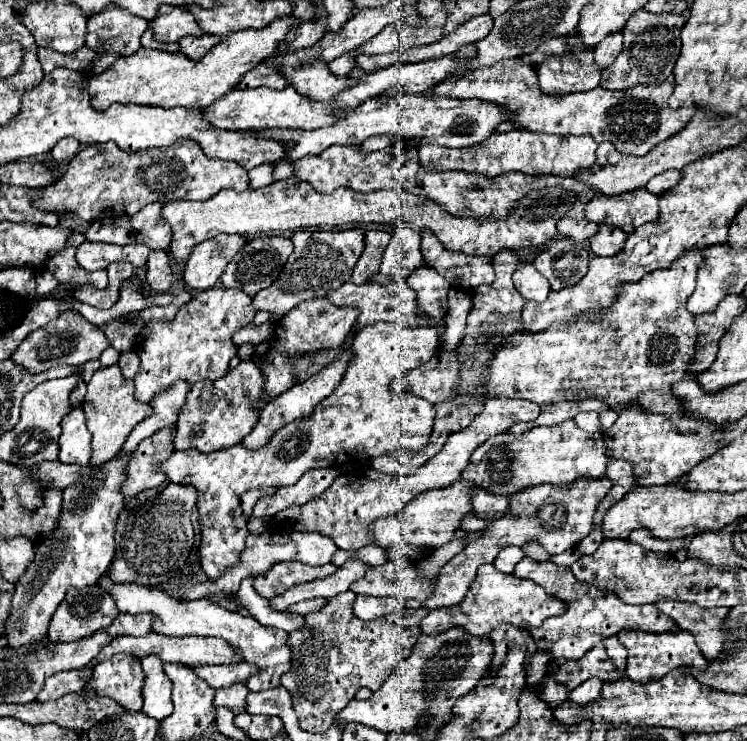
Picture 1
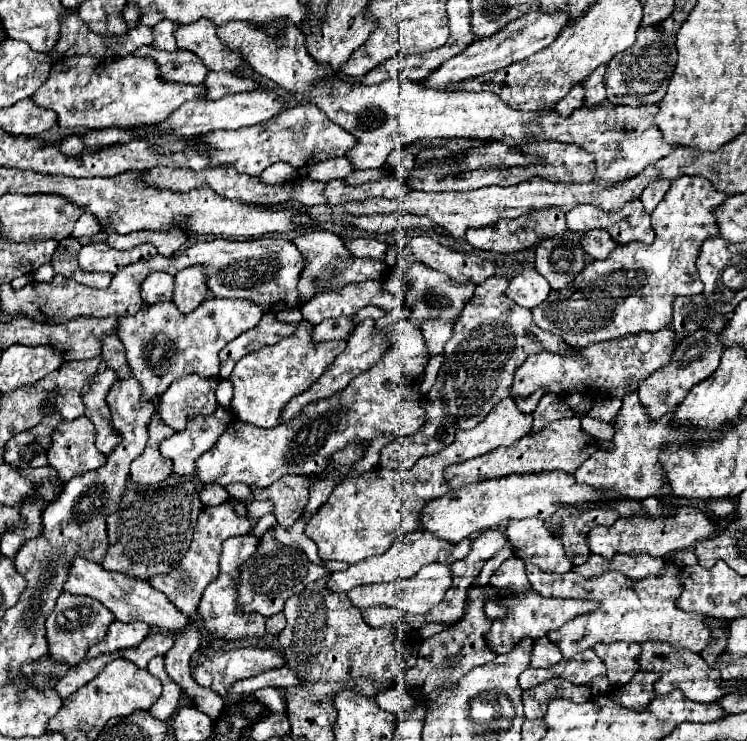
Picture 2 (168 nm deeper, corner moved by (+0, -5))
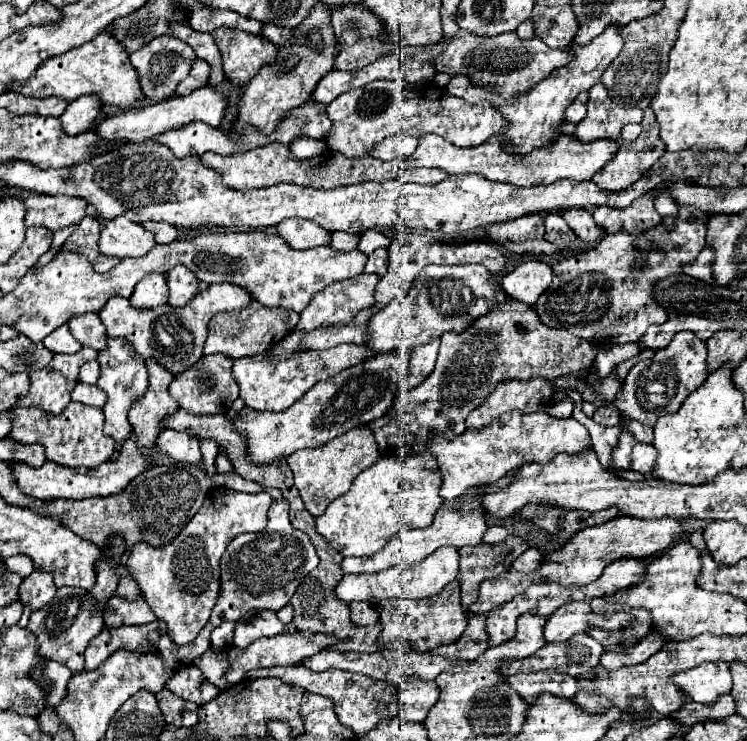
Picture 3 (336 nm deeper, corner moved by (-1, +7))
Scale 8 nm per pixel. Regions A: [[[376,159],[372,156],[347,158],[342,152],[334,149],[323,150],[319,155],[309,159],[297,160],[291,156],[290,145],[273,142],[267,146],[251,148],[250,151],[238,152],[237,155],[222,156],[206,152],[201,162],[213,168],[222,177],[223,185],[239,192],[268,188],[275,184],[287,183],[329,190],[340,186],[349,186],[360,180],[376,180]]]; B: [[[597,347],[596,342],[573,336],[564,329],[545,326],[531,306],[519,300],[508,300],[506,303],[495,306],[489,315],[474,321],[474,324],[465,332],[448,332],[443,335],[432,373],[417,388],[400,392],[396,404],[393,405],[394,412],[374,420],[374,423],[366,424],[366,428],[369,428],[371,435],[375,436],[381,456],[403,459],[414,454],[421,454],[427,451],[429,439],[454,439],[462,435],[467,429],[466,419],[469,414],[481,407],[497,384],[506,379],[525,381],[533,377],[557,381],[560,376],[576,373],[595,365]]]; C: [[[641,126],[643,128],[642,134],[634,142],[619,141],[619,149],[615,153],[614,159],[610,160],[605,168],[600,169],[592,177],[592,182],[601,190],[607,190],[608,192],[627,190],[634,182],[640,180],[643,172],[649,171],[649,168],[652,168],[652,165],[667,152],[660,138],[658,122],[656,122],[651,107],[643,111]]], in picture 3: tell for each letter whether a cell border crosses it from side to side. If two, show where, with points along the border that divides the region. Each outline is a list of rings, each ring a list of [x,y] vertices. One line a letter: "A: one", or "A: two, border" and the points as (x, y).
A: one
B: one
C: one

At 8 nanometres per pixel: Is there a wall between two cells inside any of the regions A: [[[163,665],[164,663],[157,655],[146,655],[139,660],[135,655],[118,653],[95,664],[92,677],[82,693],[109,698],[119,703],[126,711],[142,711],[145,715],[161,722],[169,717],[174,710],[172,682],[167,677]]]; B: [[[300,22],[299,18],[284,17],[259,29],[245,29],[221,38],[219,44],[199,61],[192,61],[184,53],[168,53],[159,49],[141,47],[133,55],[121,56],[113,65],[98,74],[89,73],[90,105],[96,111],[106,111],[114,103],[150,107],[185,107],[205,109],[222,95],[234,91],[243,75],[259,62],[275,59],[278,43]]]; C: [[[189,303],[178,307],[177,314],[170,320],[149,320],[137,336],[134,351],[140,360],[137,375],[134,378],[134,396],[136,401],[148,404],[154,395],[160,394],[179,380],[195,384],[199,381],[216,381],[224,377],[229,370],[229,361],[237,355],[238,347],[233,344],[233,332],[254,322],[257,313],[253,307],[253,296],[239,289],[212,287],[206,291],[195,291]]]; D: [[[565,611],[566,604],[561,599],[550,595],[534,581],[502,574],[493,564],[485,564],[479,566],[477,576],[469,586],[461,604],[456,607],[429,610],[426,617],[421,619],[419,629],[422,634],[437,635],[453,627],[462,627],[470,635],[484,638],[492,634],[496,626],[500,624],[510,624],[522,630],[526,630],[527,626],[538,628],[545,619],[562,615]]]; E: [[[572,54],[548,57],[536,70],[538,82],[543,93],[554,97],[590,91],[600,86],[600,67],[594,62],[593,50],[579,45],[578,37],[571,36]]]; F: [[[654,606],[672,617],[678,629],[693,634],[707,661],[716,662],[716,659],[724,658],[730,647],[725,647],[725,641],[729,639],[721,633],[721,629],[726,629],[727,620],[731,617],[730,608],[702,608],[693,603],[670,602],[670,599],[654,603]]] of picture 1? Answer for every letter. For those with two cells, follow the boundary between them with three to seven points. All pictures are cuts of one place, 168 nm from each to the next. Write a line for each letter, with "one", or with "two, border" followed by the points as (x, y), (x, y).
A: two, border (140, 660), (139, 662), (145, 676), (141, 690), (142, 710)
B: one
C: one
D: one
E: one
F: one

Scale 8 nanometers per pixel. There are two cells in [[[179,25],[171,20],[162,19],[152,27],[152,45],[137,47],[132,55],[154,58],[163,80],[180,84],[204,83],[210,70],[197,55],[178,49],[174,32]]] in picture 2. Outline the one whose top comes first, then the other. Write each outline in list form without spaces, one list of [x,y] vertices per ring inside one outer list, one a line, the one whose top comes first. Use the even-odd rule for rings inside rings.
[[[162,19],[155,24],[155,26],[152,27],[152,48],[166,52],[177,51],[178,47],[175,42],[174,32],[179,25],[179,23],[173,23],[173,21],[167,19]]]
[[[144,45],[134,49],[132,55],[154,58],[159,65],[160,76],[170,82],[201,84],[210,72],[197,55],[183,49],[166,52]]]

